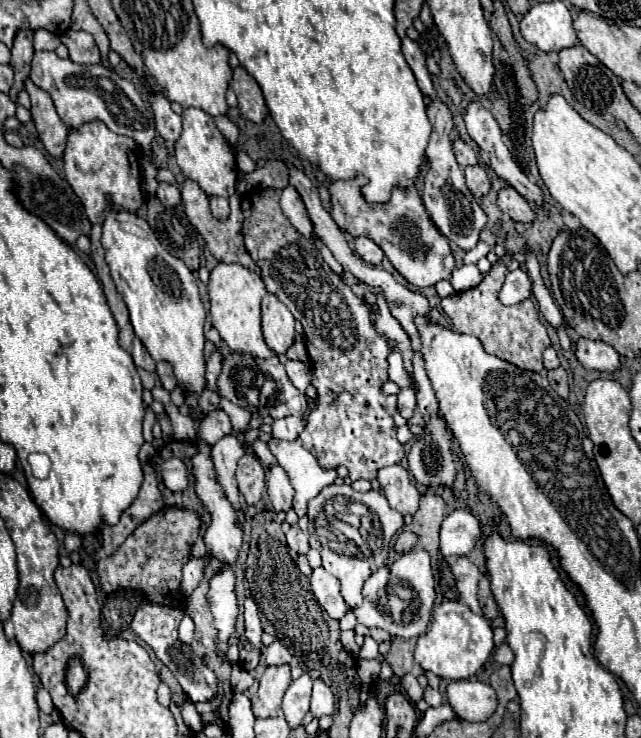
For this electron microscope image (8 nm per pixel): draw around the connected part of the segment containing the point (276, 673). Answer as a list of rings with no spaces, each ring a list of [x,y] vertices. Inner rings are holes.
[[[266,667],[260,677],[260,687],[256,693],[256,703],[252,711],[256,717],[280,717],[282,715],[282,697],[290,685],[290,667]]]

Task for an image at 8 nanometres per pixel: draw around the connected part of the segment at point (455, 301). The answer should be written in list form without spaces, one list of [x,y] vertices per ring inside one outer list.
[[[492,263],[490,271],[482,275],[482,281],[476,287],[444,297],[442,309],[450,317],[454,331],[476,335],[488,353],[498,355],[520,369],[540,373],[544,369],[542,351],[550,345],[550,337],[546,333],[546,327],[538,319],[538,311],[532,299],[524,299],[522,303],[512,307],[506,307],[498,301],[498,291],[506,273],[508,273],[508,267],[504,263]]]

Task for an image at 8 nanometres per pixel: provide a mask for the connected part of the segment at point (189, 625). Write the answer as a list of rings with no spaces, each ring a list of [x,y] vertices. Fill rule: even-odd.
[[[188,615],[182,617],[180,627],[178,627],[178,633],[180,633],[180,641],[184,641],[184,643],[190,643],[194,639],[194,623],[190,621]]]

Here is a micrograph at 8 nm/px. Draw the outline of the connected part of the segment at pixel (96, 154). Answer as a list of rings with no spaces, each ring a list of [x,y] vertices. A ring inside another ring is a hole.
[[[90,121],[78,129],[68,129],[62,161],[66,181],[84,203],[84,211],[92,223],[102,223],[110,211],[136,213],[144,203],[138,145],[130,137],[112,133],[102,121]]]

